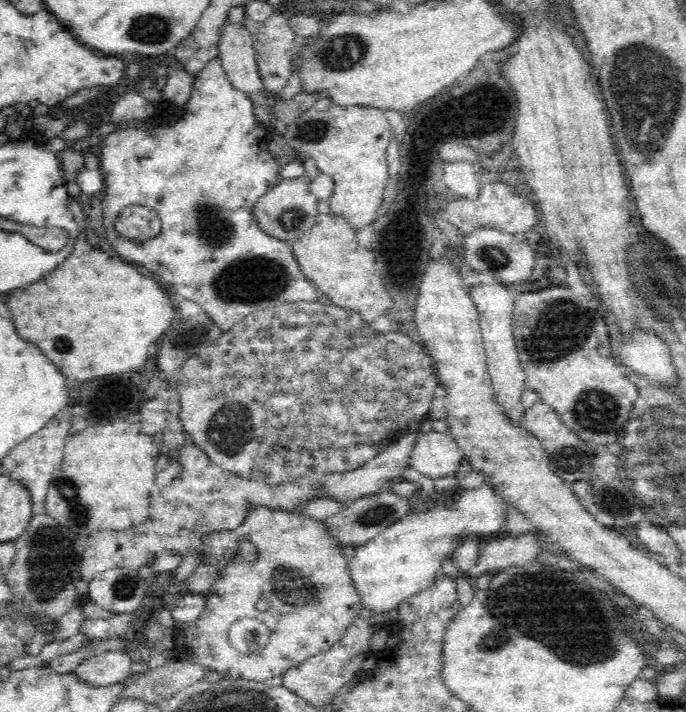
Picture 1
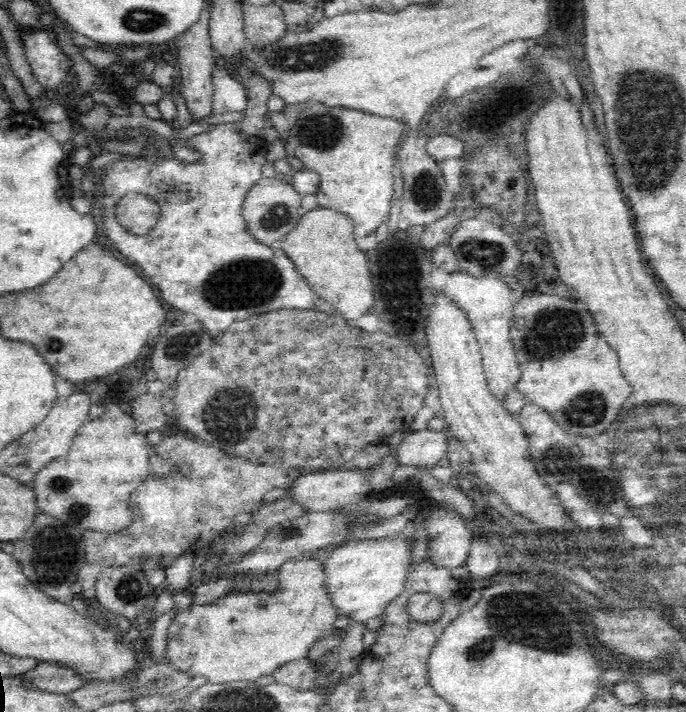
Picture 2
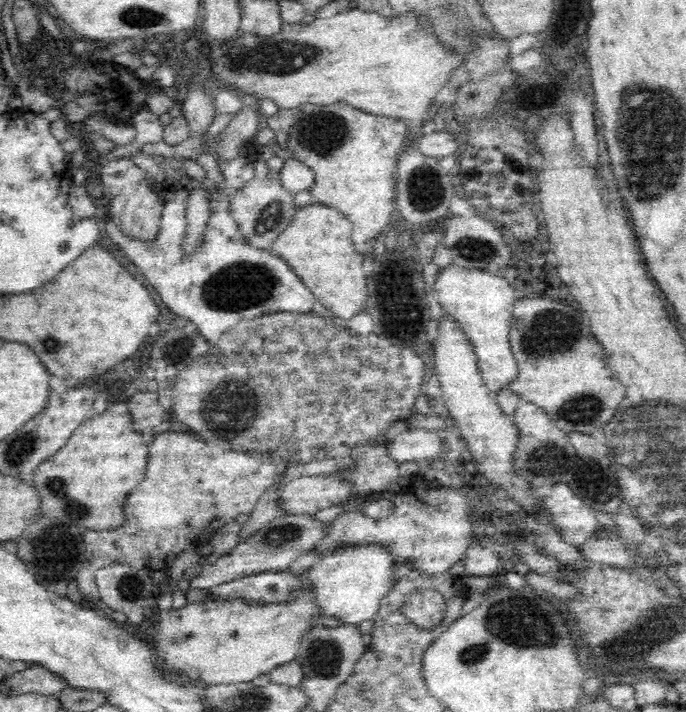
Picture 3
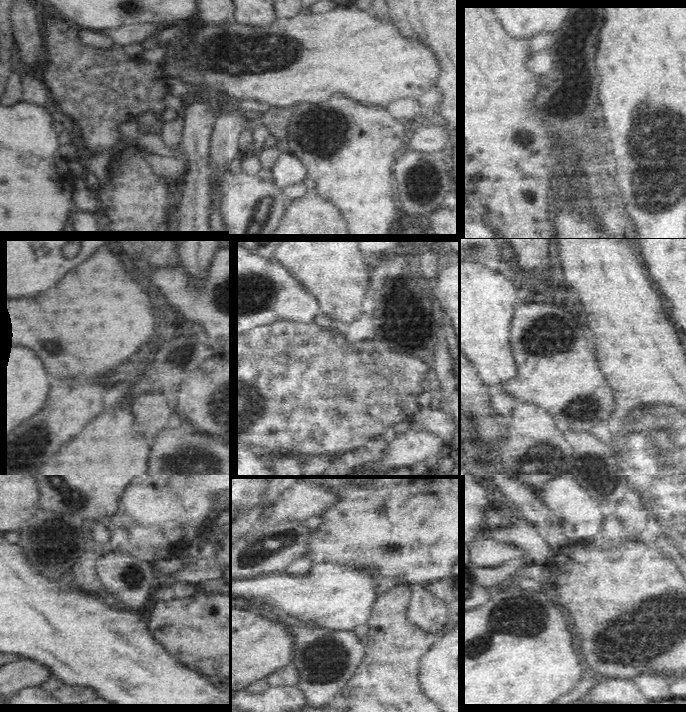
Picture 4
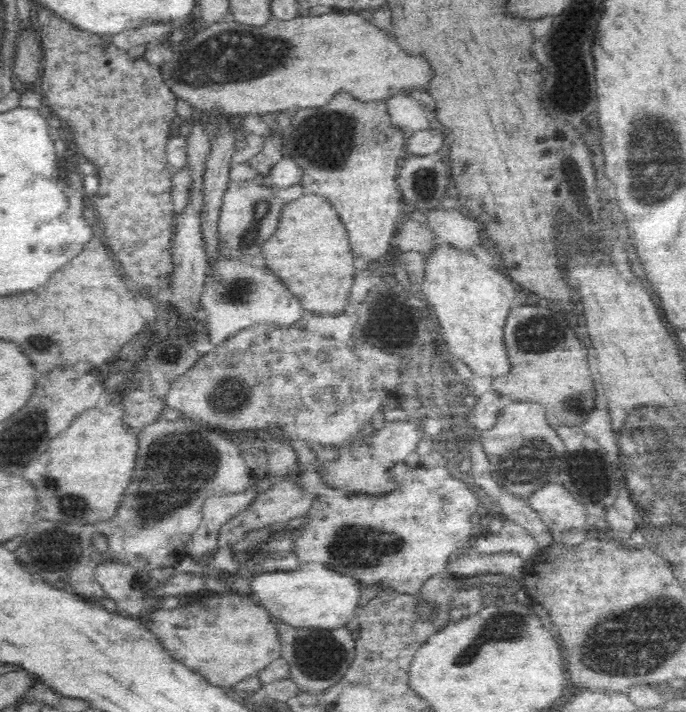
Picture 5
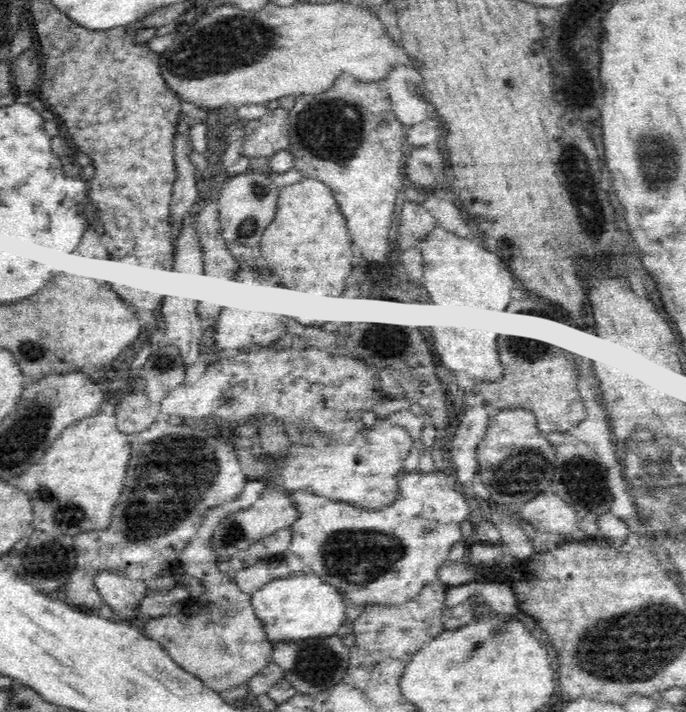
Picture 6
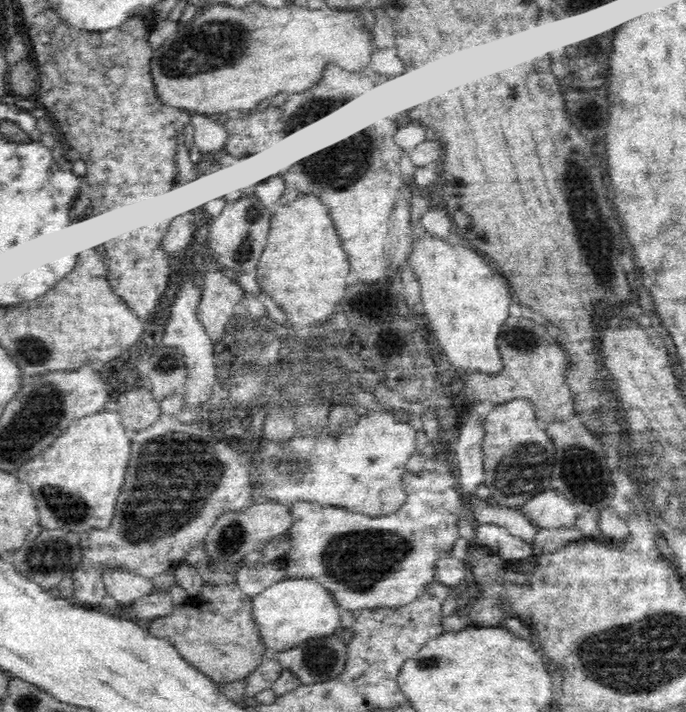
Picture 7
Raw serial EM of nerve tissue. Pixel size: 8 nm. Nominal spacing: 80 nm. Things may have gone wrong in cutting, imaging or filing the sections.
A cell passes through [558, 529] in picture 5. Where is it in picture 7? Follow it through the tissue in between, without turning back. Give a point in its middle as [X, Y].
[548, 510]

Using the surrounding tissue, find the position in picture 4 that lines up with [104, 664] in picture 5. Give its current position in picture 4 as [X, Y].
[104, 655]

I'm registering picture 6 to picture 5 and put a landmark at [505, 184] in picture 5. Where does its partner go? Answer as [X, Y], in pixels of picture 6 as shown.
[507, 176]

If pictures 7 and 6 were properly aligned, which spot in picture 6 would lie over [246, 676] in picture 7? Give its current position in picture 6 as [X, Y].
[241, 677]

